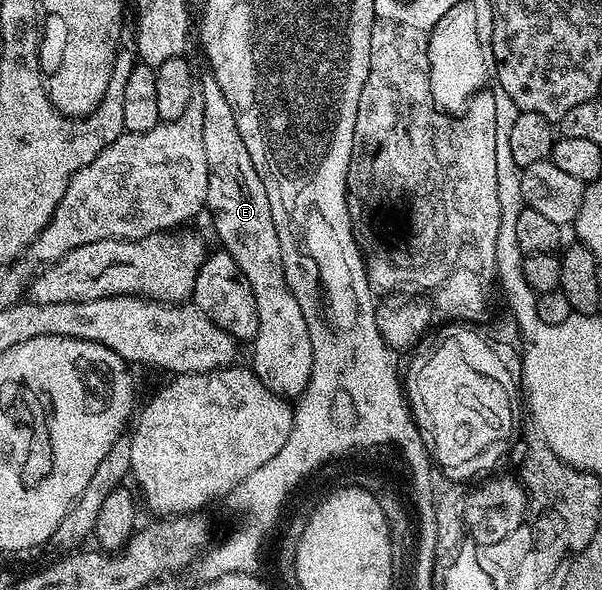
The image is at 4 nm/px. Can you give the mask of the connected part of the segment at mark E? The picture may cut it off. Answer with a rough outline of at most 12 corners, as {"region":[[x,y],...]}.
{"region":[[201,76],[206,207],[256,297],[252,370],[294,401],[314,364],[264,181]]}

